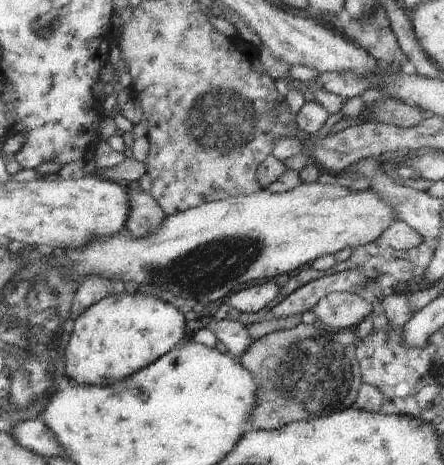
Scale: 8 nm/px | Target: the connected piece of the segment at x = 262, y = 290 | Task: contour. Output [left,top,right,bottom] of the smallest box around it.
[226,279,278,313]

